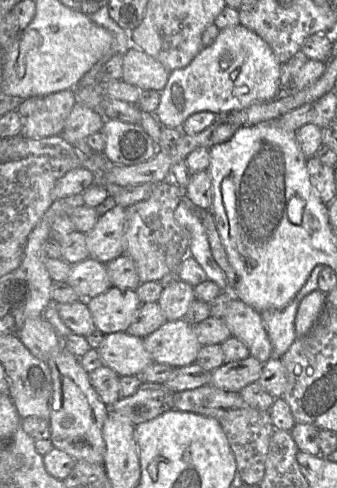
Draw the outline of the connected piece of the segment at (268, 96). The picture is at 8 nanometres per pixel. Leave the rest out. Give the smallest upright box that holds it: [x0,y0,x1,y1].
[154,24,281,129]

